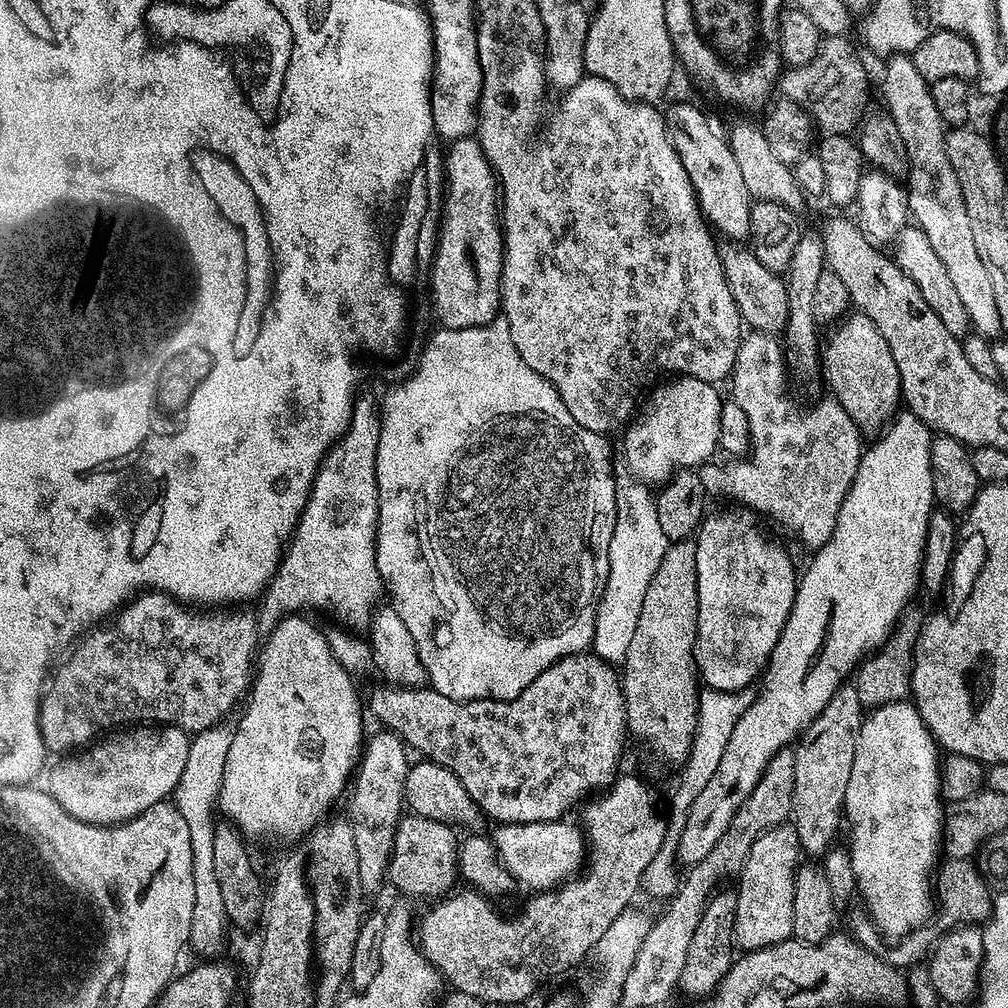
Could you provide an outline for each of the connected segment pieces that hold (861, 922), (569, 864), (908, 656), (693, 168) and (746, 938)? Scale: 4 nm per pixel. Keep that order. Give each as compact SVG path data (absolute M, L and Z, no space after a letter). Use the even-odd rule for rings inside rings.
M947 859L943 861L934 876L934 892L938 897L938 909L930 922L931 926L924 925L915 928L909 935L901 936L894 943L891 943L894 944L892 946L883 949L883 942L885 943L883 937L879 934L868 914L862 910L851 914L848 922L849 933L864 948L876 955L881 955L888 965L907 970L912 965L925 963L941 935L947 931L957 927L976 926L985 923L992 914L994 896L991 887L973 859Z
M551 820L529 824L502 824L495 829L497 832L490 836L495 855L499 863L512 875L513 881L521 880L526 887L532 888L528 890L544 890L563 881L581 867L580 855L583 852L585 855L586 852L585 833L581 829L579 832L572 824L564 823L568 822Z
M915 606L909 607L883 644L861 661L854 676L854 685L864 710L880 708L882 705L909 697L912 685L912 662L916 659L916 642L920 638L921 630L924 629L925 619L925 613L920 613Z
M692 104L670 105L664 112L664 121L668 124L668 137L674 142L674 150L678 150L678 158L682 158L682 166L696 192L696 201L709 225L729 241L747 241L754 200L748 195L742 169L728 145L725 129L720 129L702 109Z
M785 822L774 826L760 834L760 837L750 846L750 854L746 858L743 870L738 874L740 888L736 892L736 917L732 935L735 943L744 947L744 950L753 948L769 948L778 942L792 936L794 922L794 878L796 869L802 860L802 851L792 822Z

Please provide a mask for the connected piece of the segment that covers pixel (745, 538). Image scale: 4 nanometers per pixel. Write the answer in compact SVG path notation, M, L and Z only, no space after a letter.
M732 506L729 512L716 512L705 515L695 537L696 561L698 562L698 626L696 627L696 666L703 683L708 688L718 691L741 691L753 683L752 679L759 677L763 673L768 657L772 655L774 646L786 626L786 618L792 609L792 603L796 597L796 585L798 583L798 570L792 566L787 554L756 525L758 521L757 513L743 507Z

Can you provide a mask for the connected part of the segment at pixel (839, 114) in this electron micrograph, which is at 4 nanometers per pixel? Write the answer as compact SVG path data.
M836 34L829 42L821 43L819 52L810 63L792 66L781 75L778 88L787 99L796 104L810 107L810 115L828 134L848 134L859 125L868 104L868 72L862 61L856 57L847 35Z

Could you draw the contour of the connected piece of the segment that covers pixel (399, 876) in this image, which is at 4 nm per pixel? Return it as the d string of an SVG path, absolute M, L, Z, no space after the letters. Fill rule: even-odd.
M415 814L401 815L396 833L392 858L388 861L386 880L408 896L440 898L457 887L458 843L449 825Z

